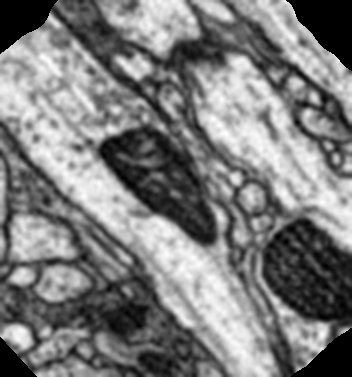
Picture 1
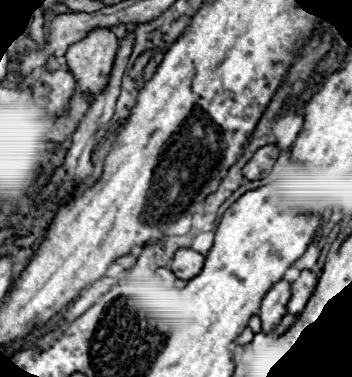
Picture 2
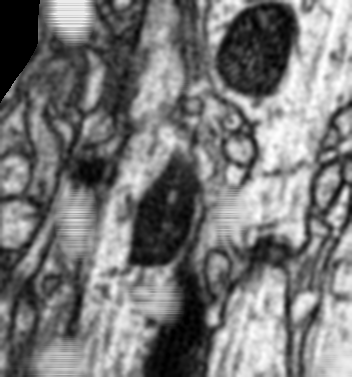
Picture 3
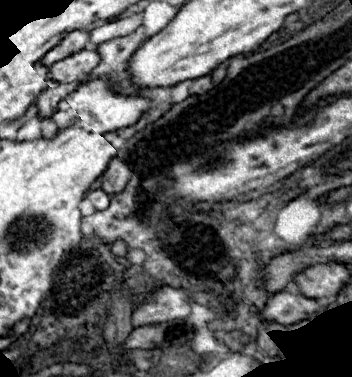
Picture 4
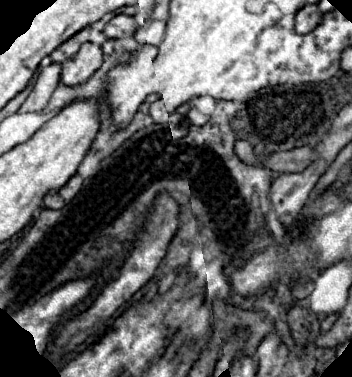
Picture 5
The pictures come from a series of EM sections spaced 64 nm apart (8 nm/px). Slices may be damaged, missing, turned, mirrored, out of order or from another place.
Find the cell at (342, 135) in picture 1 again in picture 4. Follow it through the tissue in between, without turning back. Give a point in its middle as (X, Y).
(67, 69)

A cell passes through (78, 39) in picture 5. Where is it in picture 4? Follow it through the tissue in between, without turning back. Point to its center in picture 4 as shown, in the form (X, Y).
(74, 41)

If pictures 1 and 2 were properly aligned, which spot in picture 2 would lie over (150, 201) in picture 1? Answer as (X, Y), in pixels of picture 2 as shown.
(156, 167)

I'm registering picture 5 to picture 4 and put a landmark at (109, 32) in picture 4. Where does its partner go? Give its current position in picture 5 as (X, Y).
(44, 86)

